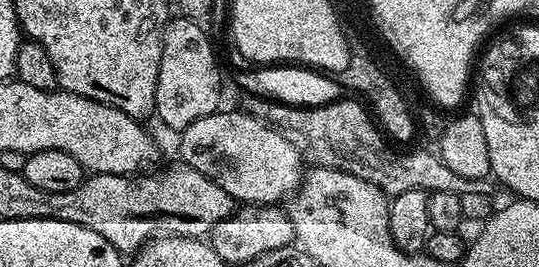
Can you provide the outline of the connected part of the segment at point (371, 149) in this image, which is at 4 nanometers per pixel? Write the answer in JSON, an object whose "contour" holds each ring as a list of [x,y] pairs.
{"contour":[[[250,96],[246,112],[266,121],[278,130],[297,133],[297,143],[309,165],[322,169],[343,170],[356,178],[365,179],[394,197],[405,191],[422,189],[425,192],[451,191],[452,194],[475,194],[493,197],[496,182],[489,177],[464,179],[443,164],[438,154],[429,151],[409,151],[405,155],[393,151],[368,108],[353,97],[317,107],[293,107],[261,97]]]}

